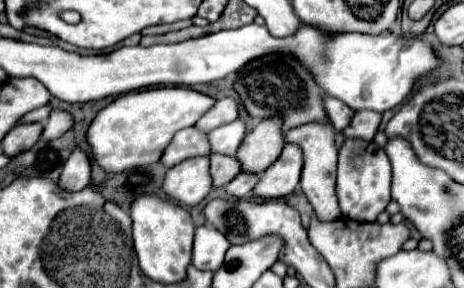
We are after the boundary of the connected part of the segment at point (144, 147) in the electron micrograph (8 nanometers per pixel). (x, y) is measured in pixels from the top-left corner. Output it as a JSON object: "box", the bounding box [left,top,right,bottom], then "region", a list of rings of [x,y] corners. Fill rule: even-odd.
{"box":[87,88,215,172],"region":[[[147,88],[117,96],[93,120],[87,142],[95,154],[97,164],[107,172],[131,170],[157,162],[173,136],[195,122],[215,104],[207,94],[193,88]]]}

